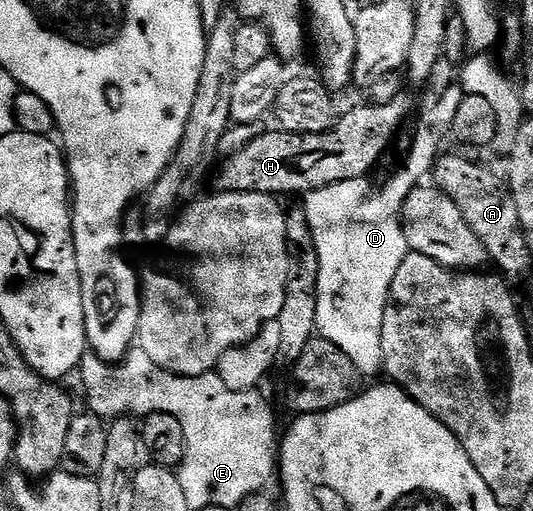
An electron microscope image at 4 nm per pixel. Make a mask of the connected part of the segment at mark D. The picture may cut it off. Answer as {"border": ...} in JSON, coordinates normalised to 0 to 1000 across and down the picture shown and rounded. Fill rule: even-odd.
{"border":[[[852,166],[811,192],[811,202],[786,225],[786,243],[771,272],[771,297],[756,329],[737,337],[713,374],[696,374],[687,348],[655,350],[578,374],[570,387],[576,391],[567,391],[602,519],[595,550],[595,648],[604,661],[625,667],[672,724],[707,718],[719,726],[715,644],[722,605],[737,542],[767,505],[752,427],[756,403],[773,370],[788,364],[799,342],[803,348],[811,341],[816,315],[833,294],[831,278],[850,258],[850,229],[869,190],[867,172]]]}

